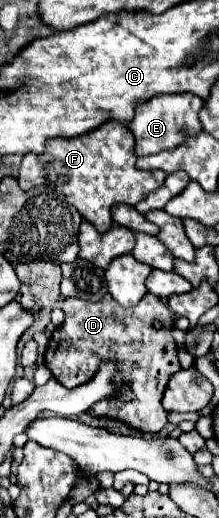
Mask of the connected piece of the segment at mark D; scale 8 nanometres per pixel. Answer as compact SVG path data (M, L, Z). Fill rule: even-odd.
M147 293L133 309L123 309L109 297L99 303L65 299L61 309L65 311L65 321L53 331L45 351L45 365L51 369L53 377L65 387L77 387L95 375L101 359L115 357L133 365L133 381L125 381L129 383L125 385L125 397L119 391L111 401L95 405L93 413L121 419L139 431L159 433L167 423L167 411L161 407L165 383L169 375L181 369L177 345L169 333L175 321L169 307L165 307L159 297ZM155 321L163 323L163 329L155 329Z

